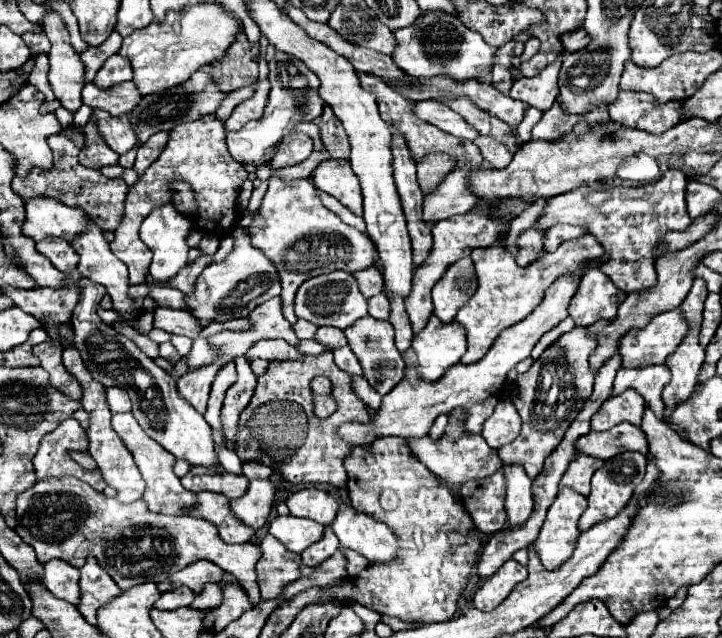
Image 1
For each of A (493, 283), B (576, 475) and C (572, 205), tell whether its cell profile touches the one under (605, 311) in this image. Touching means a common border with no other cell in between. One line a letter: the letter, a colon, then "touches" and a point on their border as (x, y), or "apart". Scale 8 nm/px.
A: touches (583, 273)
B: apart
C: touches (612, 281)

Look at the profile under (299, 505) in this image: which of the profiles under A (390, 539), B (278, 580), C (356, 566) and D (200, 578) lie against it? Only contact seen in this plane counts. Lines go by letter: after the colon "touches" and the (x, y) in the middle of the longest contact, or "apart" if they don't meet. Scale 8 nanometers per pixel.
A: touches (336, 512)
B: apart
C: apart
D: apart

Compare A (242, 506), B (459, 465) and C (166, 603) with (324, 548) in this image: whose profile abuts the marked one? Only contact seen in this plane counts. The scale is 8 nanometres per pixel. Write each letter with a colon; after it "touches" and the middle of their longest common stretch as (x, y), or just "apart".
A: apart
B: apart
C: apart

